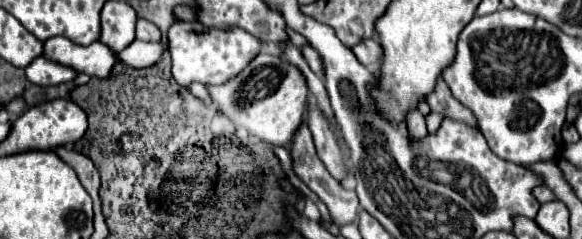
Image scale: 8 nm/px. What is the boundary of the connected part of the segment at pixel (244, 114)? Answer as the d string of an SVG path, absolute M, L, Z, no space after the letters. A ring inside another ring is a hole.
M261 51L237 77L223 85L207 85L207 89L211 101L219 103L221 115L235 127L243 127L249 135L273 147L287 147L307 109L307 83L303 75L295 65L269 51Z

